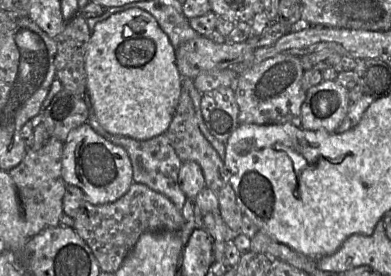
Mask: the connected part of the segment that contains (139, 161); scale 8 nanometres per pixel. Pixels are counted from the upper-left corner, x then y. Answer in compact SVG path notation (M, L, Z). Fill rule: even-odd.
M87 90L84 100L88 108L87 122L90 124L93 130L106 140L123 147L128 153L132 164L134 182L145 184L152 190L165 195L174 203L178 210L182 211L187 199L187 196L181 189L179 183L179 171L183 162L175 152L167 134L163 133L148 140L137 140L130 137L109 133L100 125Z

